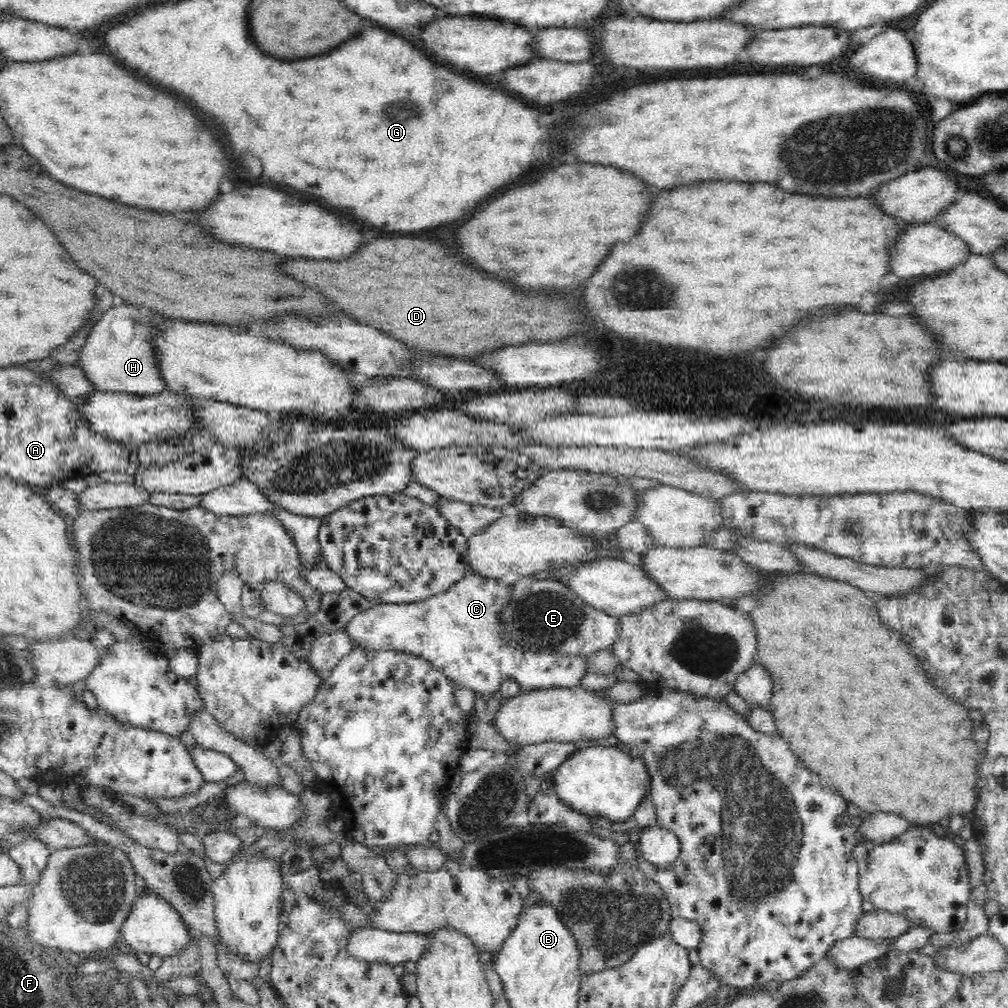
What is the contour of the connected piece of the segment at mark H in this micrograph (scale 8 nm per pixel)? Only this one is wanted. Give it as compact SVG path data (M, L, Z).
M123 303L117 308L108 309L94 324L79 349L77 368L85 372L86 379L94 385L94 390L102 392L125 392L151 395L164 391L162 373L154 358L152 346L152 320L150 310Z

